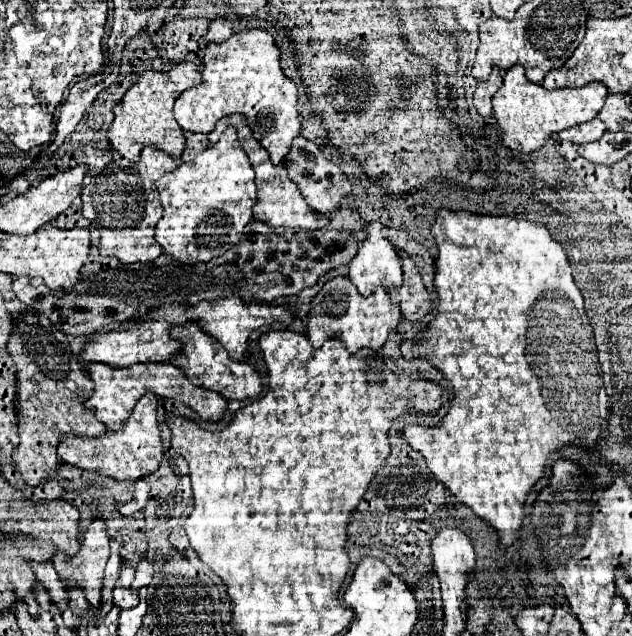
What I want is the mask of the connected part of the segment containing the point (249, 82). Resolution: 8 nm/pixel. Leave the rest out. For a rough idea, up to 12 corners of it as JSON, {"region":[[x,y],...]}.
{"region":[[264,29],[206,47],[184,131],[242,113],[272,163],[300,133],[296,83]]}

